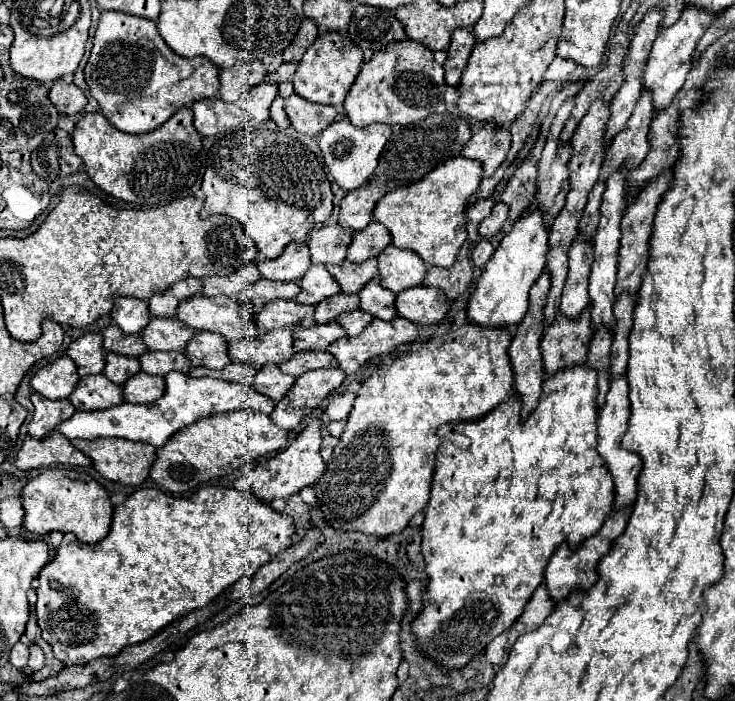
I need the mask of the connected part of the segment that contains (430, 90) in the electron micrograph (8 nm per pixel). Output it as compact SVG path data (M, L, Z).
M405 39L379 49L373 53L371 61L363 63L355 83L345 97L343 111L349 123L355 127L373 123L411 125L437 109L437 105L443 101L445 87L443 67L433 61L433 51Z

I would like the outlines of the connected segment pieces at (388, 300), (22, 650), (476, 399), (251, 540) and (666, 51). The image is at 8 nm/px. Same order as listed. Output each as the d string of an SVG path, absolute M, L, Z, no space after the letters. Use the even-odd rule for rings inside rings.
M373 279L369 281L361 293L359 293L359 299L361 299L361 309L365 313L371 313L373 317L377 319L383 319L383 321L393 321L397 317L397 311L395 311L395 293L385 289L379 279Z
M19 641L13 649L11 649L11 657L9 657L9 663L23 669L27 667L27 659L29 659L29 645L25 641Z
M465 323L463 327L453 329L453 331L449 331L443 337L433 337L429 341L423 341L417 351L409 351L407 355L395 359L387 367L377 369L369 379L365 379L361 383L361 389L357 391L353 409L351 409L349 419L347 419L347 427L341 433L339 443L335 445L333 461L327 463L325 473L313 485L315 495L317 495L317 507L323 513L323 519L337 531L361 531L361 533L367 533L367 535L373 535L373 537L381 537L381 539L383 537L391 537L393 533L401 533L409 525L411 517L415 513L423 511L427 501L429 501L429 489L431 489L433 469L435 469L435 451L437 451L437 445L439 445L439 439L437 439L435 431L441 425L447 425L447 423L477 421L483 415L487 415L489 411L493 411L497 405L507 401L509 395L513 395L513 369L511 369L511 363L509 363L509 357L507 357L509 343L511 343L511 331L509 329L485 329L485 327L479 327L479 325L473 325L473 323Z
M203 487L197 493L189 495L189 497L175 497L169 493L163 493L161 489L137 489L133 495L129 495L125 499L125 503L117 505L113 511L113 523L111 529L107 533L107 537L95 545L87 545L81 543L73 537L73 533L65 533L61 547L57 549L57 555L53 561L49 561L41 573L39 573L39 587L37 587L37 617L39 617L39 627L41 627L41 635L43 639L53 647L53 653L59 661L63 661L65 665L85 665L97 657L115 657L119 655L125 647L129 645L137 645L143 643L147 639L151 639L153 635L157 635L161 629L165 629L167 625L171 625L173 621L189 615L195 609L205 607L213 597L217 597L219 593L223 593L227 587L231 587L237 579L241 579L243 575L253 575L261 565L265 565L267 561L271 561L279 551L287 549L293 541L293 533L295 533L295 525L293 519L285 513L277 513L273 511L269 505L257 501L251 490L237 491L237 489L225 489L225 487Z
M687 7L675 25L659 31L659 35L653 43L649 61L645 65L645 77L641 77L643 89L653 93L653 113L659 113L659 109L665 109L665 105L669 105L673 101L673 97L677 95L677 91L683 87L685 77L693 67L691 53L695 51L697 41L709 29L713 19L715 19L715 15L711 15L707 11L697 11L693 7Z

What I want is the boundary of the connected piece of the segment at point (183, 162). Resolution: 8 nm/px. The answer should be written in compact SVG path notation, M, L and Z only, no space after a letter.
M189 107L179 109L161 129L137 137L115 129L99 111L87 113L75 125L73 145L93 183L125 203L154 208L175 201L177 195L179 199L189 195L201 197L197 189L201 137L193 127L193 111Z

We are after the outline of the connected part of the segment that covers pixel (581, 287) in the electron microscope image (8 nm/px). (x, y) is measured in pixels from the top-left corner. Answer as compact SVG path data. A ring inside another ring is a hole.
M577 237L569 249L569 273L559 305L559 311L569 319L577 319L581 311L589 305L587 281L591 263L593 263L593 245Z

